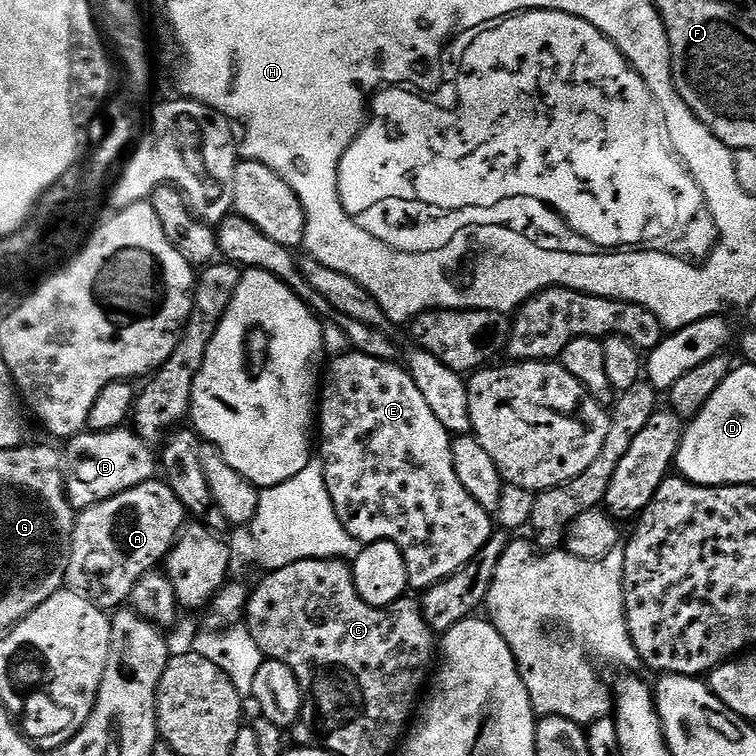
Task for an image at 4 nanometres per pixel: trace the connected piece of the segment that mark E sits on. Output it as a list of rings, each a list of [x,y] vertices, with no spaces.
[[[345,350],[327,361],[326,371],[322,376],[322,387],[318,392],[318,460],[324,466],[326,490],[330,494],[330,502],[334,502],[334,510],[342,526],[361,545],[373,544],[379,540],[394,542],[394,546],[398,546],[398,550],[402,550],[404,555],[409,589],[423,590],[450,578],[450,574],[454,574],[459,568],[465,568],[488,545],[494,531],[494,520],[489,512],[478,506],[478,502],[474,502],[474,498],[470,498],[470,494],[466,494],[466,486],[462,486],[454,470],[453,437],[446,430],[446,426],[442,426],[442,422],[434,418],[434,410],[430,410],[426,398],[422,398],[422,390],[414,386],[414,378],[409,374],[407,367],[400,365],[399,368],[398,365],[399,363],[391,360],[370,358],[370,354],[362,354],[355,350]]]

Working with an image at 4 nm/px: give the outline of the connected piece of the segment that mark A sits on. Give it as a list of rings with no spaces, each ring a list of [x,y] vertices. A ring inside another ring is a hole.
[[[160,478],[147,480],[144,484],[83,509],[75,517],[72,544],[68,547],[68,569],[64,572],[67,587],[93,600],[99,608],[119,609],[123,605],[120,603],[123,600],[125,603],[131,597],[134,582],[138,582],[142,574],[153,571],[167,557],[185,527],[186,513],[182,502],[178,502],[178,494],[174,494],[174,490],[170,490],[170,486]]]

